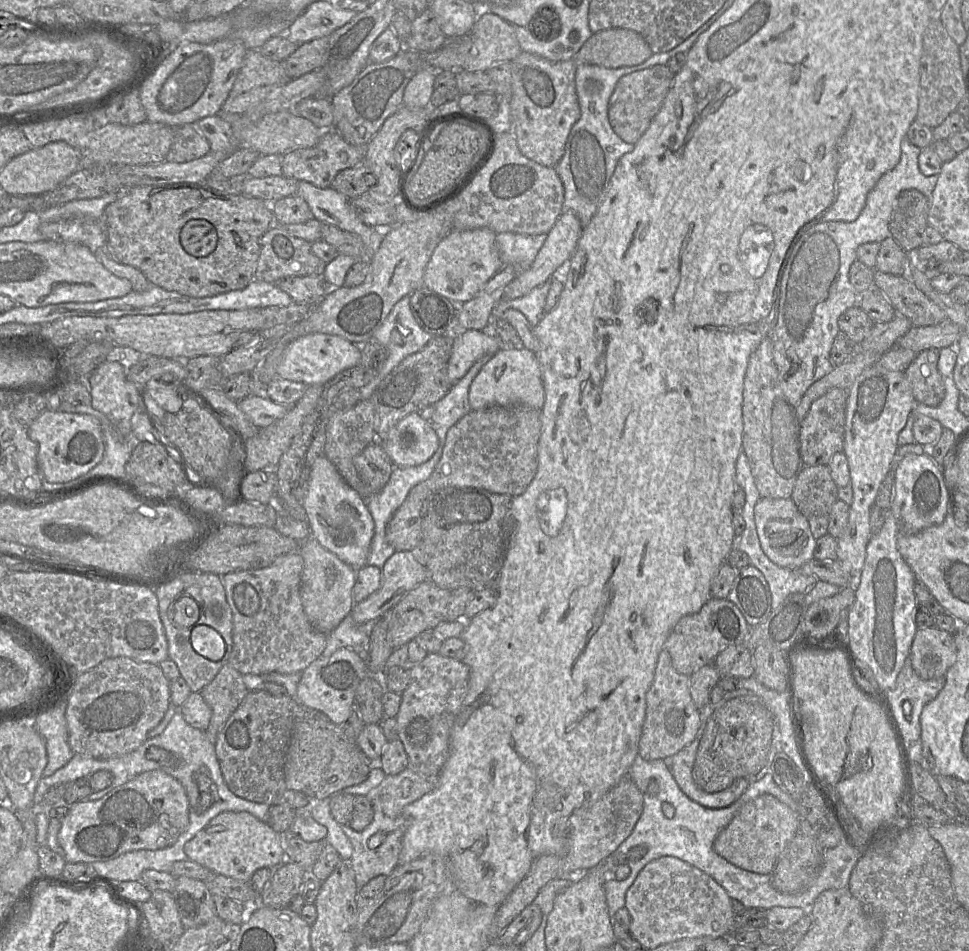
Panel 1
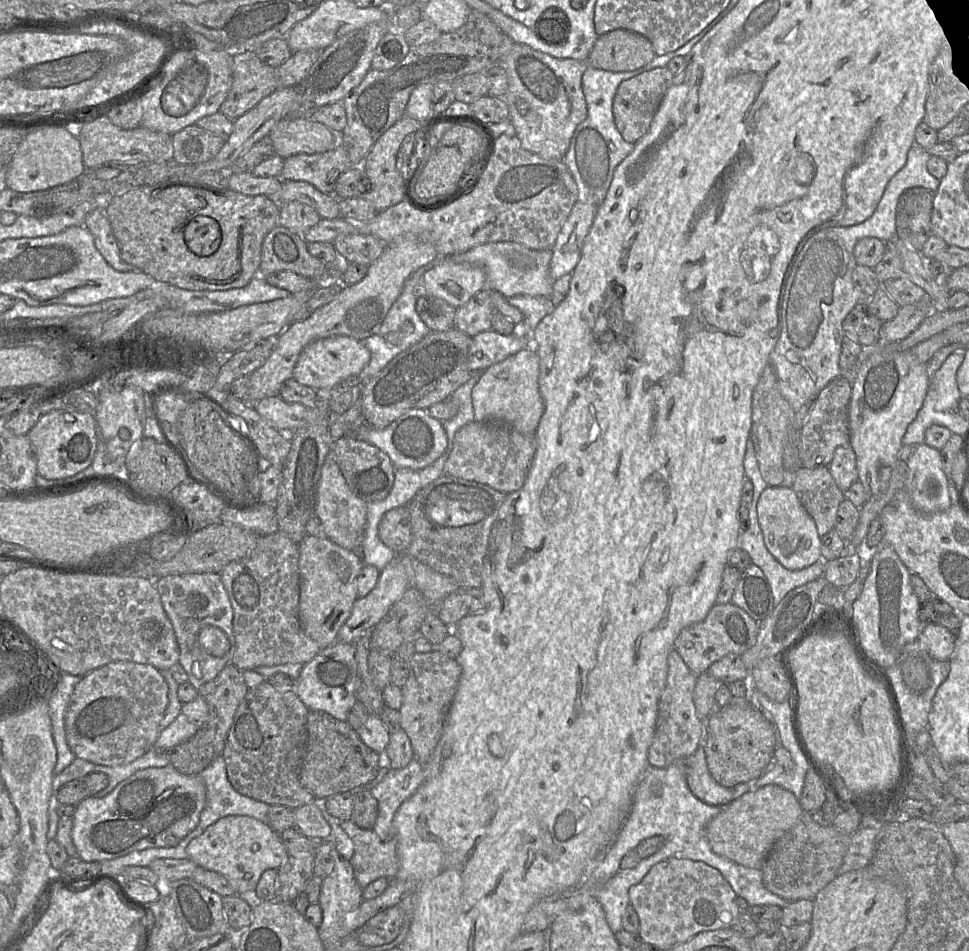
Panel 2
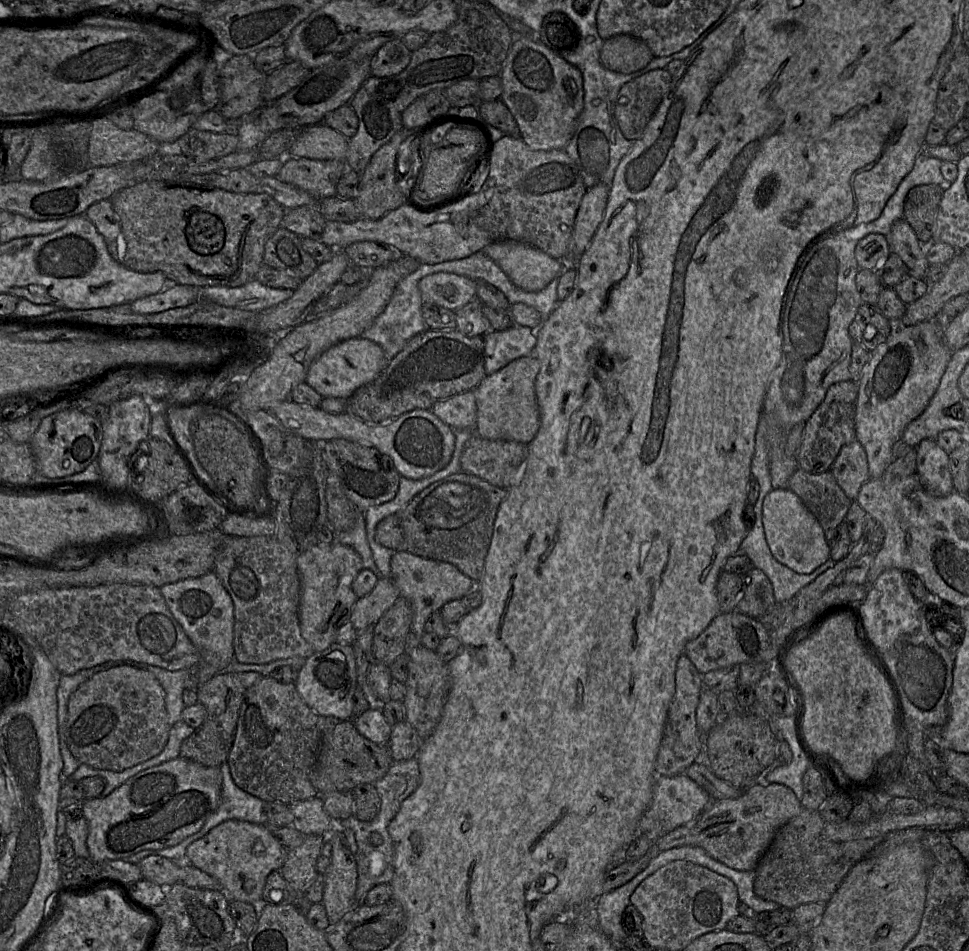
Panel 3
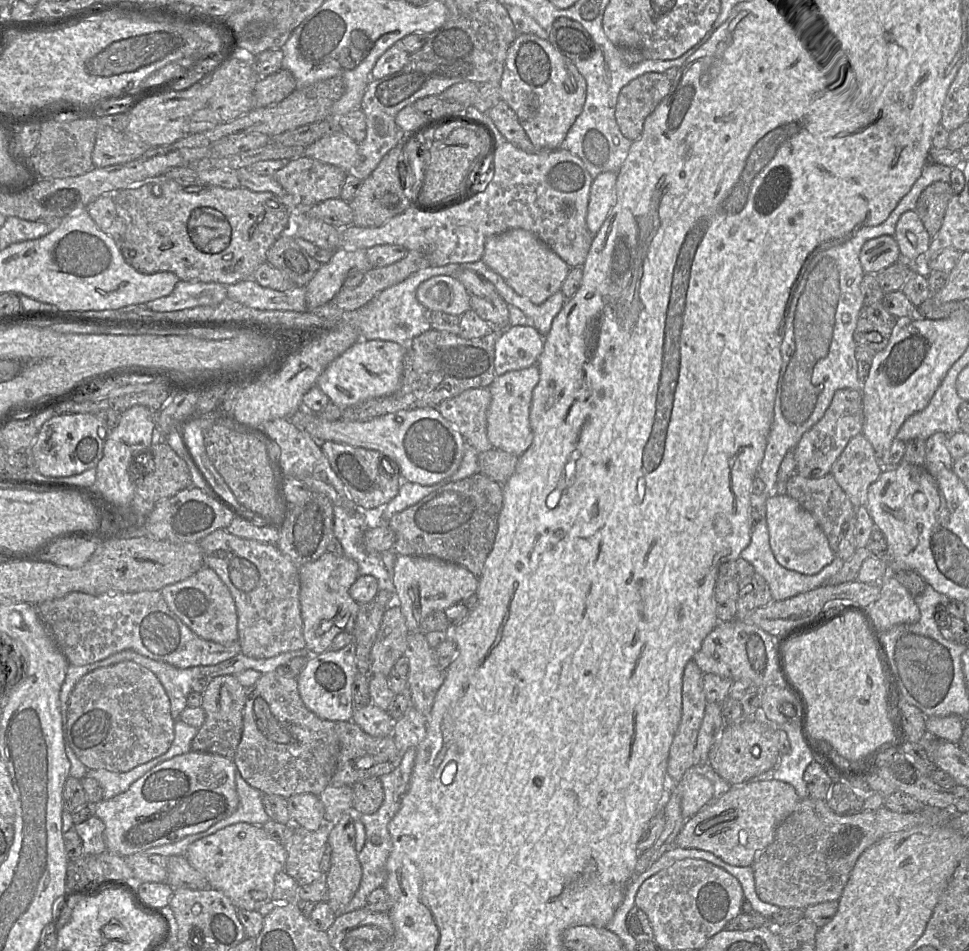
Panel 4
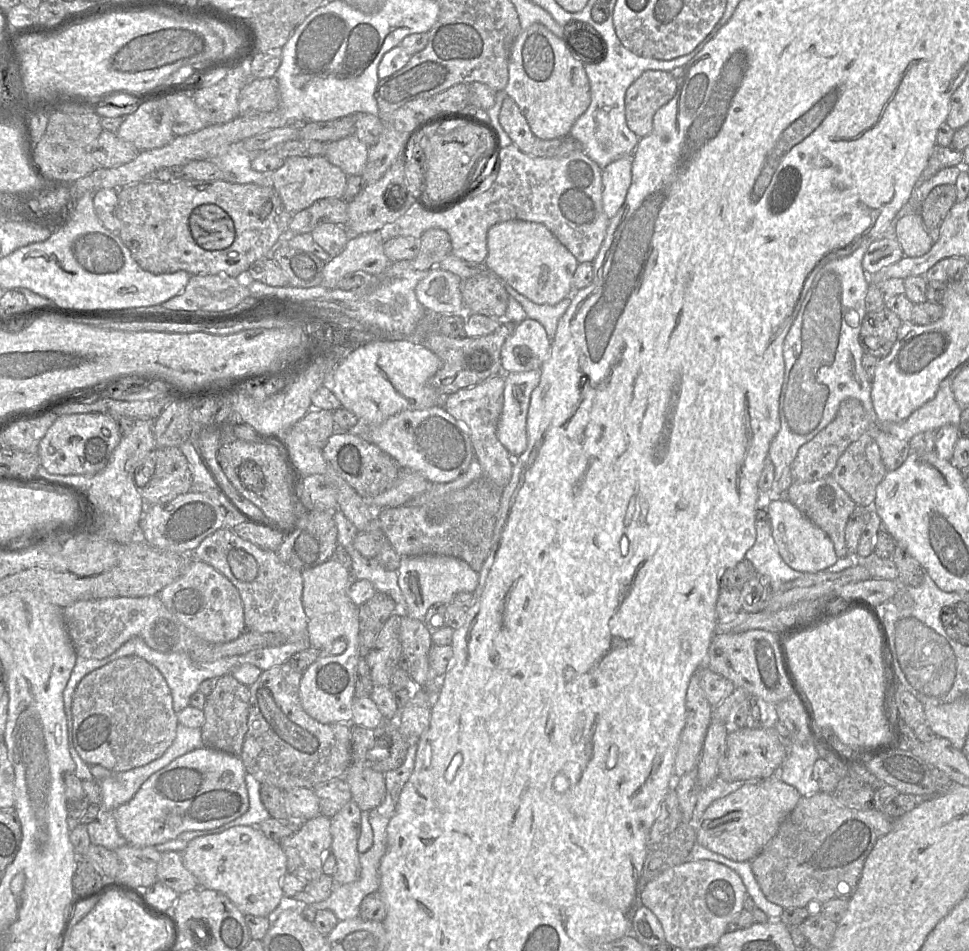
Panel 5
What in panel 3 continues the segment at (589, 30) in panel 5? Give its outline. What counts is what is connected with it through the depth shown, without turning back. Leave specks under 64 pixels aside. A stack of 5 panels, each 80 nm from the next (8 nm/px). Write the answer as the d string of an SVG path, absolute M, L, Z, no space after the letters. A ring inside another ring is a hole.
M552 12L543 19L538 40L556 53L573 49L579 40L579 30L563 12Z

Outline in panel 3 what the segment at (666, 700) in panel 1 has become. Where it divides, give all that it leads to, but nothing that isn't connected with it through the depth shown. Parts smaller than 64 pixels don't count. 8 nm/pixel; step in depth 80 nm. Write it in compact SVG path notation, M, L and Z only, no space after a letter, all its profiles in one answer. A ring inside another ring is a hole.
M685 654L679 657L675 671L675 694L668 708L663 737L655 761L657 776L673 777L685 774L686 769L702 757L704 738L696 723L696 709L704 687L702 676Z

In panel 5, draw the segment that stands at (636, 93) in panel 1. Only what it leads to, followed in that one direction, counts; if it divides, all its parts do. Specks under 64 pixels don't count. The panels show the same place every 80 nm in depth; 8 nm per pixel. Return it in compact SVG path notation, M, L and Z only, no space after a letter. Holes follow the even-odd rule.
M647 70L627 89L625 118L628 128L640 139L653 129L655 113L675 95L676 79L670 72Z

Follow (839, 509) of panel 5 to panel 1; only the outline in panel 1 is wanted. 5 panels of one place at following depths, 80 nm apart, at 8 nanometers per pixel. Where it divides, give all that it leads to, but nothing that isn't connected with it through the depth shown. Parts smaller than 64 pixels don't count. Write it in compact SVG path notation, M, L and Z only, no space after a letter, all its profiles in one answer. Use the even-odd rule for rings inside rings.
M827 465L804 466L797 477L790 498L807 519L815 539L828 533L829 513L838 500L837 492Z

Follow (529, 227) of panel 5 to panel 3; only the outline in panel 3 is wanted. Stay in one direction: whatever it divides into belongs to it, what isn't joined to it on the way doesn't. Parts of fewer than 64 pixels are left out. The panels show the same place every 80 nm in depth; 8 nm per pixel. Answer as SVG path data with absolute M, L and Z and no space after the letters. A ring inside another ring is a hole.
M496 241L485 246L482 251L503 270L515 286L527 292L544 289L564 271L561 261L522 242Z

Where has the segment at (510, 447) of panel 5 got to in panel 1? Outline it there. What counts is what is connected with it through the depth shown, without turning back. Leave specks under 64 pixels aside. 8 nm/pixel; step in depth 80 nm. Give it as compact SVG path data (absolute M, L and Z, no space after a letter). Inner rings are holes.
M503 347L480 369L469 388L471 410L488 406L517 406L542 410L545 389L536 353L524 347Z

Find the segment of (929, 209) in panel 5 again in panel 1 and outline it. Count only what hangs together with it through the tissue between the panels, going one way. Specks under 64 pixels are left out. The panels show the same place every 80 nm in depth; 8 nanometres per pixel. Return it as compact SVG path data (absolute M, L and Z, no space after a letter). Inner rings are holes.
M915 189L901 191L894 201L889 230L906 253L923 245L929 208L929 198Z

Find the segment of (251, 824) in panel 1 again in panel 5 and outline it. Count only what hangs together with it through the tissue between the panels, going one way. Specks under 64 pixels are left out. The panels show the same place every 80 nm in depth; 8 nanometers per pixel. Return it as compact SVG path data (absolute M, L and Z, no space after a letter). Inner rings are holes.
M234 826L218 834L195 838L181 855L185 868L196 877L199 888L227 896L243 915L267 917L286 901L281 880L288 873L287 857L280 844L267 838L257 826Z

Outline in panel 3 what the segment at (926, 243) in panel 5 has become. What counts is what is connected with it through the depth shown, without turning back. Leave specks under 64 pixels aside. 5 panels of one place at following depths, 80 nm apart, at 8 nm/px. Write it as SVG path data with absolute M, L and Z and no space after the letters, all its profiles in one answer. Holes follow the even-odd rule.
M903 218L895 221L888 235L891 252L896 253L905 263L908 275L925 279L929 263L925 246L919 241L910 224Z

